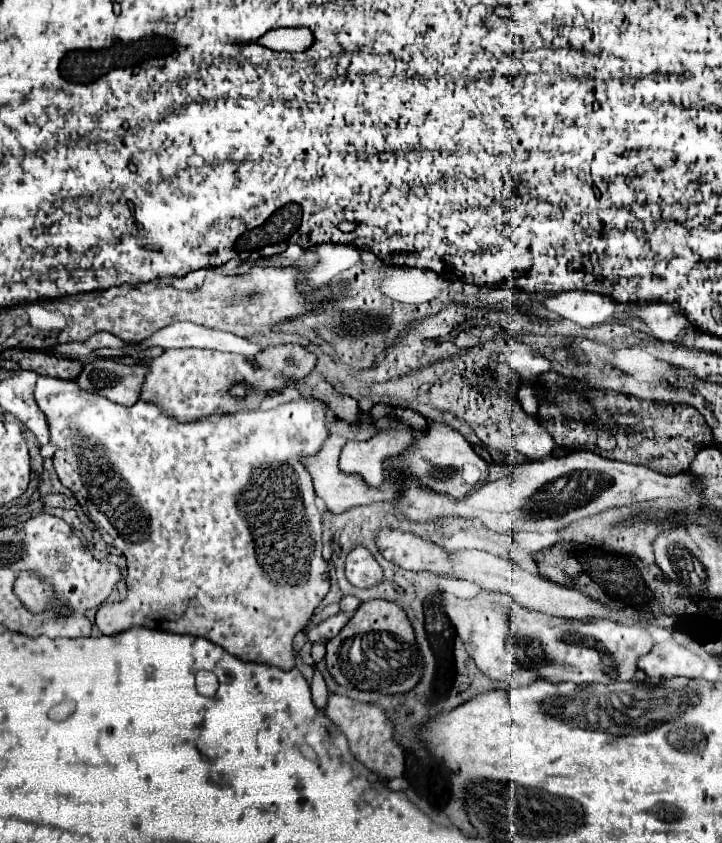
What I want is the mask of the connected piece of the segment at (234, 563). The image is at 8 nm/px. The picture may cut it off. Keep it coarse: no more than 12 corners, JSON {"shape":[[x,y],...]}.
{"shape":[[38,377],[128,561],[104,635],[284,671],[330,589],[304,397],[178,423]]}

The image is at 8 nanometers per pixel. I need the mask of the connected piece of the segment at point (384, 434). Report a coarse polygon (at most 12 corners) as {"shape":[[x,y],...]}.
{"shape":[[382,417],[366,441],[346,441],[338,467],[382,489],[384,461],[414,445],[414,429]]}

